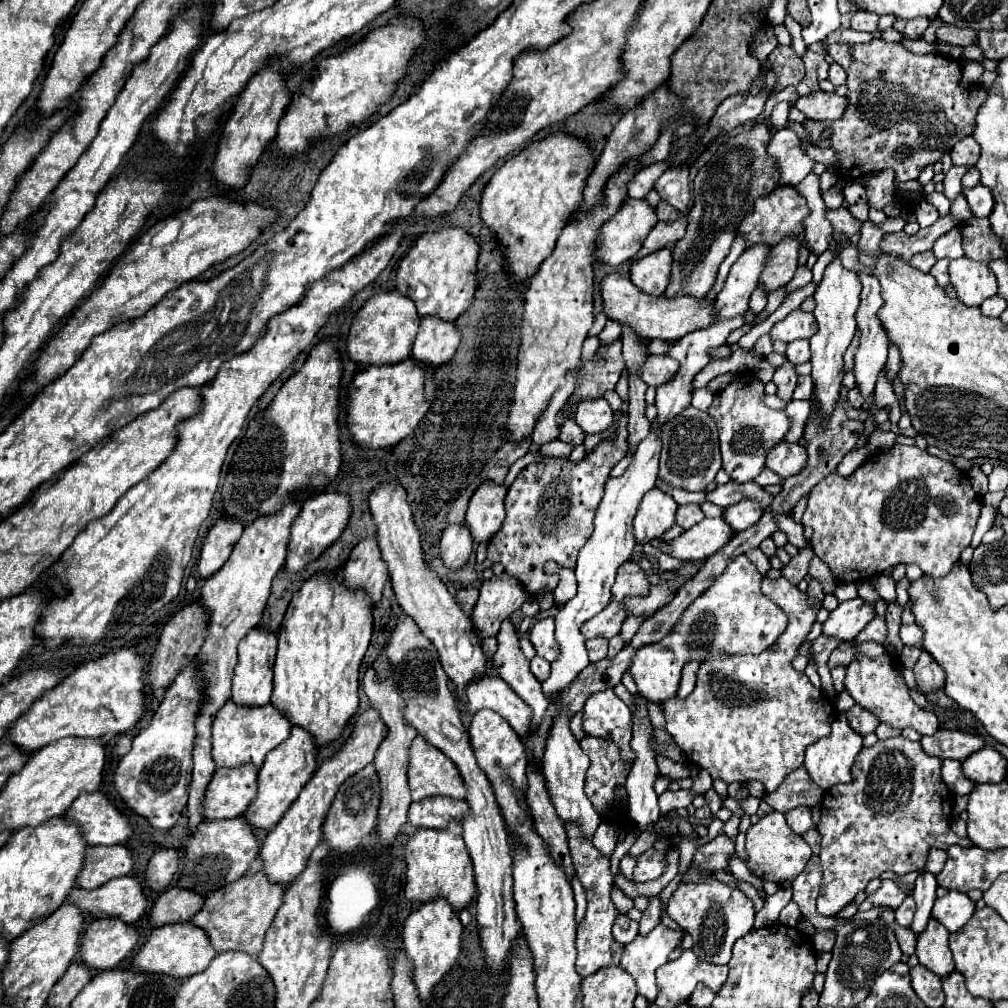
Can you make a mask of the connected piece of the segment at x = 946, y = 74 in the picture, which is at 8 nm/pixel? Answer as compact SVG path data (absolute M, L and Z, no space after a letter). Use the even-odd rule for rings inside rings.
M872 39L862 45L828 45L828 55L844 67L846 79L846 109L840 121L810 121L802 125L810 133L810 143L816 147L830 147L838 159L838 177L844 181L858 179L862 175L894 169L896 181L904 183L918 179L918 173L942 159L962 137L974 131L974 119L980 103L986 101L986 91L982 87L962 87L960 85L960 65L954 59L942 55L914 55L902 47L902 43L886 43L882 39ZM830 127L834 133L830 139L822 139L822 129Z

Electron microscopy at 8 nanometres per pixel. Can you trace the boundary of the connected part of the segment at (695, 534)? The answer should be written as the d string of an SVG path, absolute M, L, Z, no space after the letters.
M722 517L704 519L692 529L684 531L680 537L662 545L660 551L682 561L696 561L714 555L732 537L732 527L726 525Z

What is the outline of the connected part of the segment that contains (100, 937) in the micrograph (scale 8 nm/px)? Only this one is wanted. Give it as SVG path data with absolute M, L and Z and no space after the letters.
M120 919L92 921L82 939L80 953L92 969L114 969L130 957L138 943L138 931Z

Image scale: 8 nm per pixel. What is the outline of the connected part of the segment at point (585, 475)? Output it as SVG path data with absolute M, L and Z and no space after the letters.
M622 413L620 421L616 425L616 433L604 441L600 441L590 455L586 455L580 461L570 461L566 457L546 457L540 463L530 463L526 469L522 469L516 477L516 481L510 485L508 495L506 495L506 519L498 535L488 543L488 555L484 561L484 567L492 567L494 563L502 563L506 573L512 575L522 583L522 587L534 597L540 595L542 591L554 591L558 585L558 575L548 575L544 573L544 563L548 559L554 559L560 567L574 569L576 555L590 539L590 531L594 529L594 515L598 509L598 503L602 501L604 495L604 485L606 479L610 477L612 467L626 455L626 435L628 435L628 415Z

